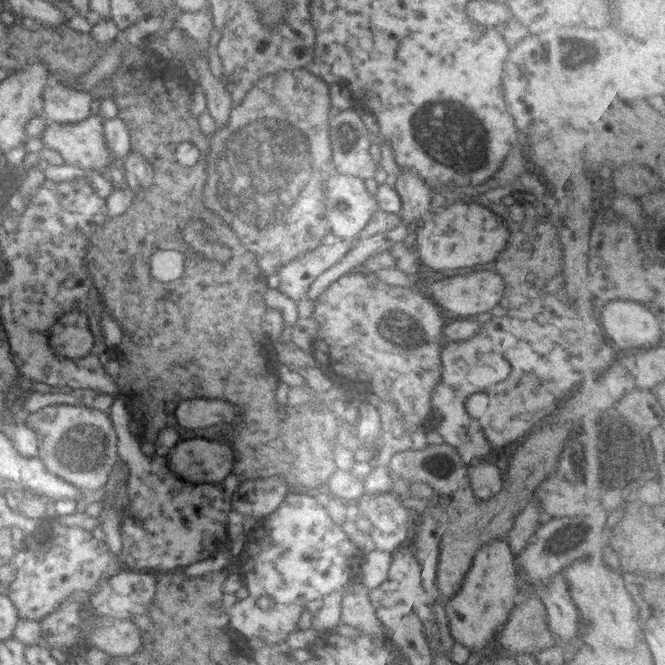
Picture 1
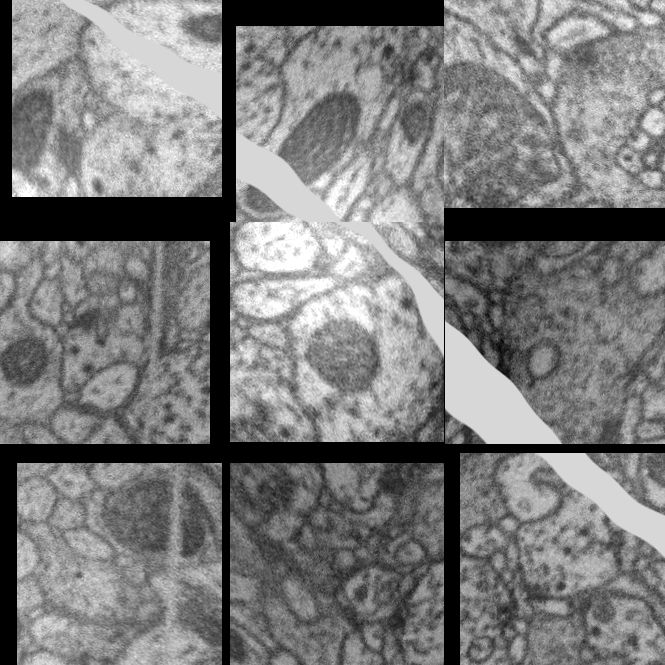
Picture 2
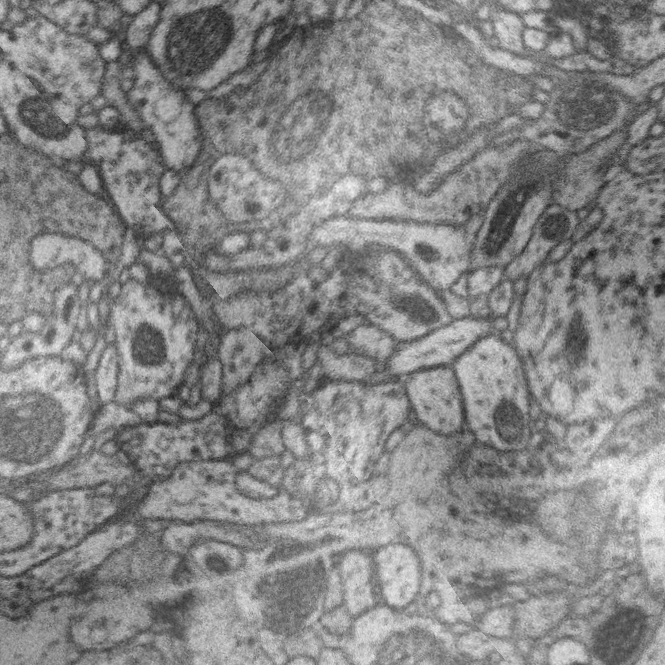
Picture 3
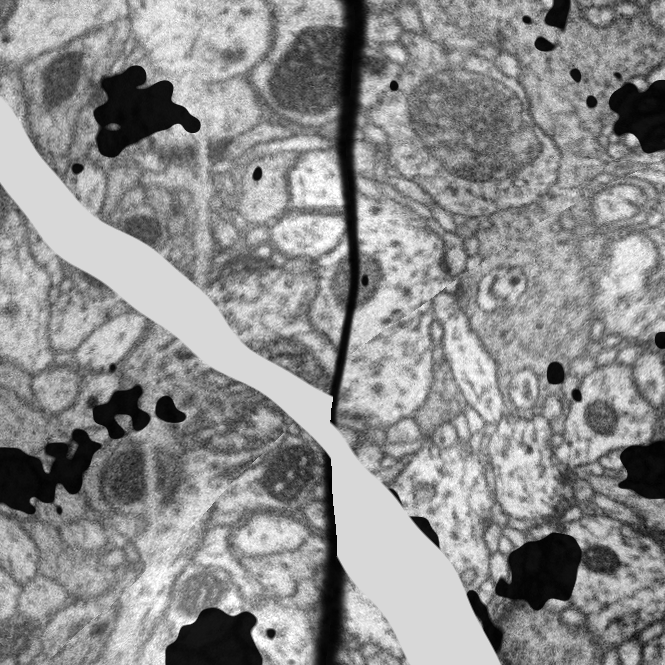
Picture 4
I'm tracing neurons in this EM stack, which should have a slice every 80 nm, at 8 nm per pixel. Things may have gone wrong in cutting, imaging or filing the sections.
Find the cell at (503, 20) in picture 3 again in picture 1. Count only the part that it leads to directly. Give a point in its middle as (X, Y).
(82, 144)

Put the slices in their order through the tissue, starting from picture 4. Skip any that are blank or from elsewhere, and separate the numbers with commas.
4, 2, 1, 3

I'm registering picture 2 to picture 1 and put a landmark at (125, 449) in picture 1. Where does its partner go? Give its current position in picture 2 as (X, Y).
(627, 466)

